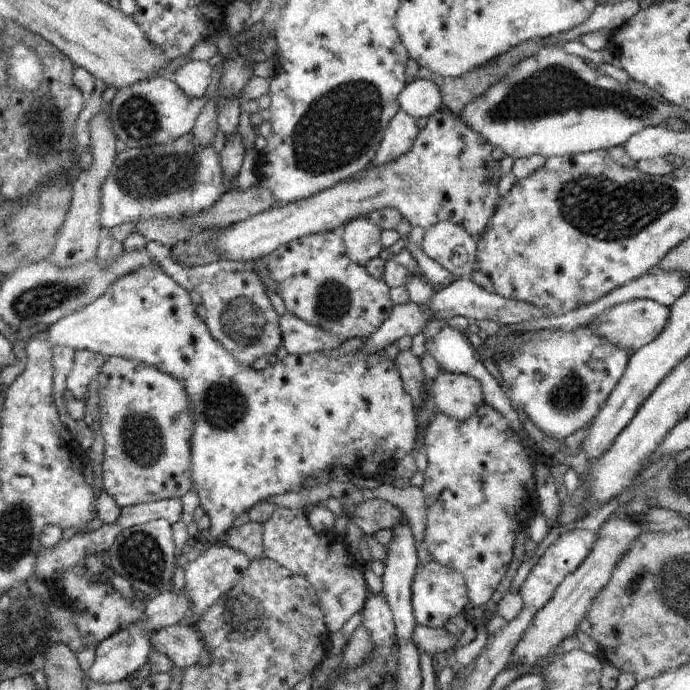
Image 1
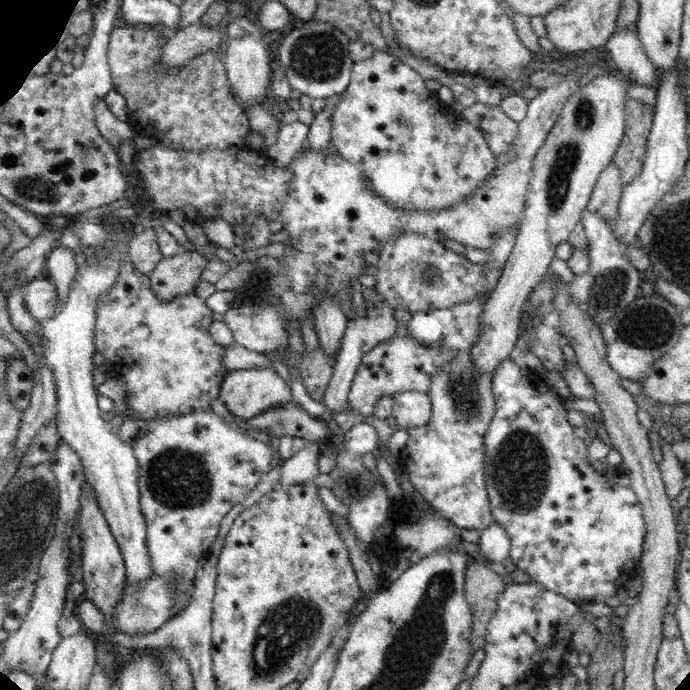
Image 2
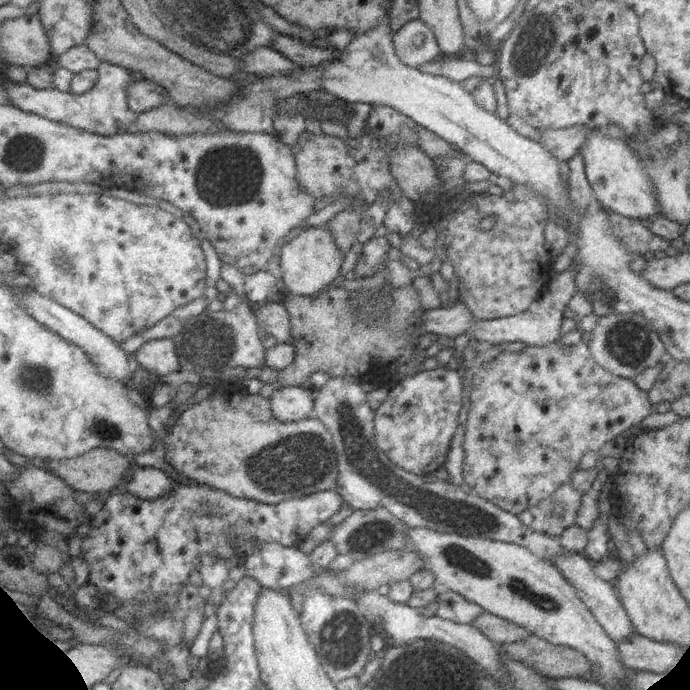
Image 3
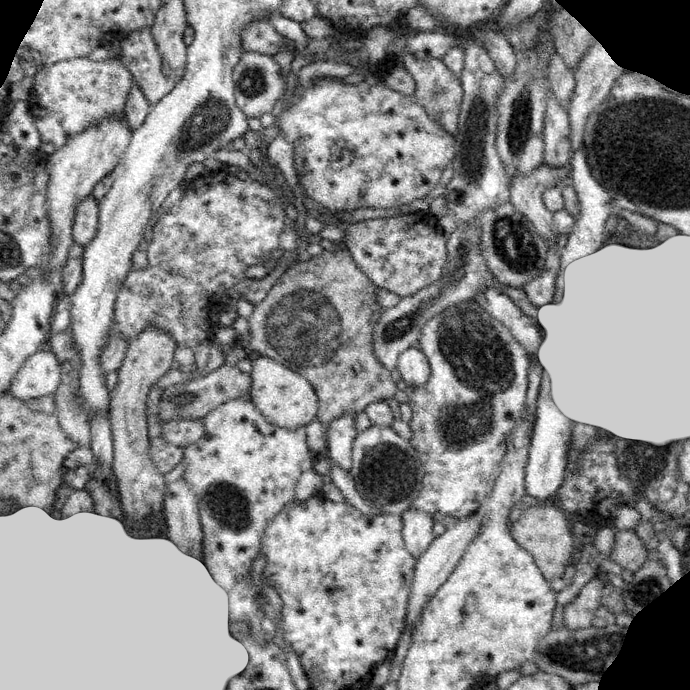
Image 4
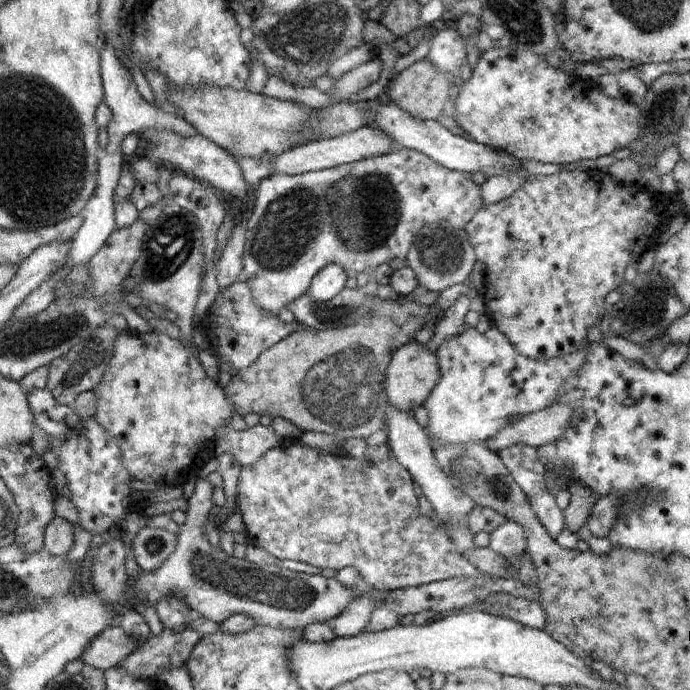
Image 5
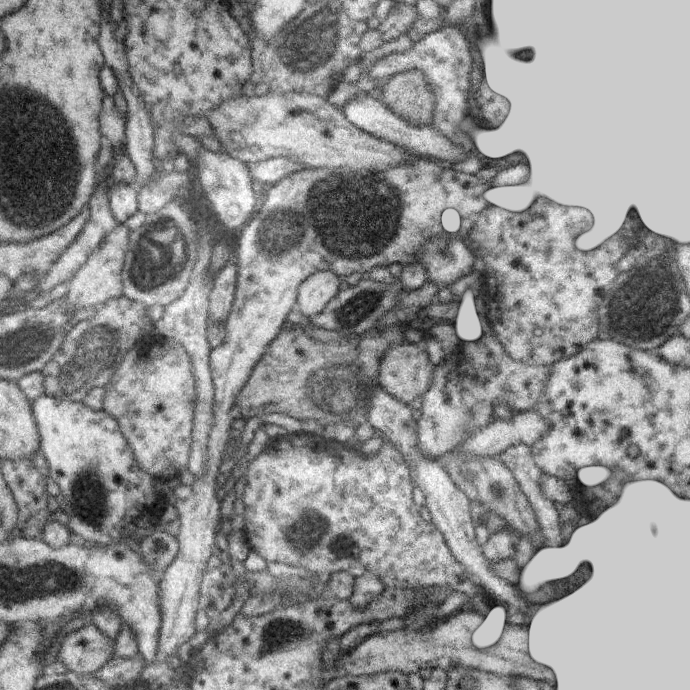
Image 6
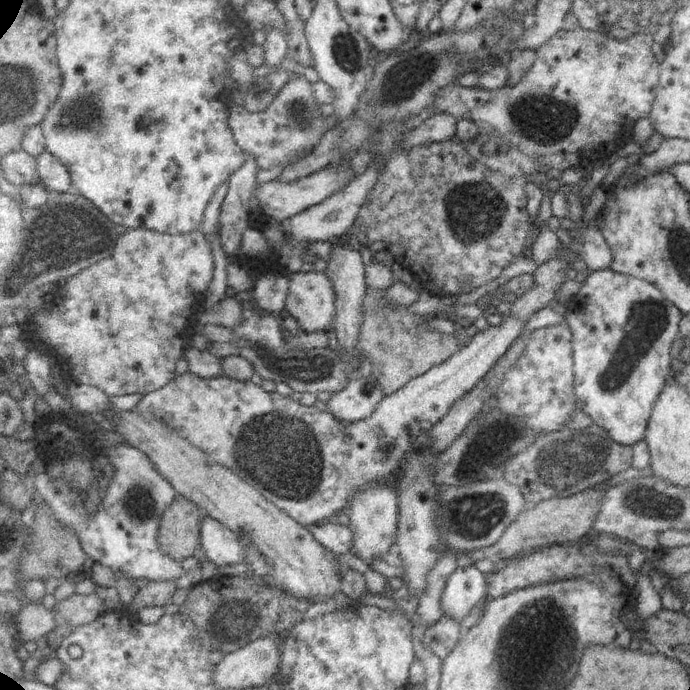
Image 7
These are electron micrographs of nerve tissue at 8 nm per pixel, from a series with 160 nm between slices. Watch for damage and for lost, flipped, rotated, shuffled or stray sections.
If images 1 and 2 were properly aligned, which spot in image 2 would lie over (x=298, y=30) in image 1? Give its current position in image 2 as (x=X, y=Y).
(x=618, y=509)

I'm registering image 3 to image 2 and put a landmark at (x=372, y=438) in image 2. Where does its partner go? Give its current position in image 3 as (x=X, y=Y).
(x=251, y=365)

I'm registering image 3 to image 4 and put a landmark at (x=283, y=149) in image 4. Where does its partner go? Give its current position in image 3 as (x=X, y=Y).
(x=551, y=347)

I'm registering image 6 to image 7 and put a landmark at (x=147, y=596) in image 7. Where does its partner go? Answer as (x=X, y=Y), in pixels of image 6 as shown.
(x=394, y=29)

